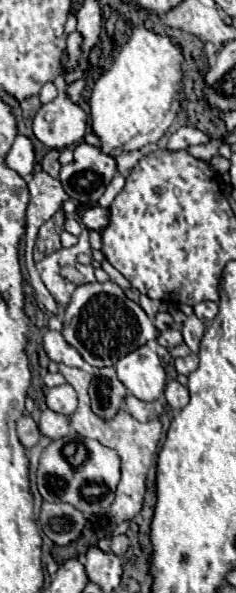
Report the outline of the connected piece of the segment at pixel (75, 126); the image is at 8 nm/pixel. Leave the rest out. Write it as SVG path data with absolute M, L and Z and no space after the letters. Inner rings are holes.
M65 49L61 57L62 69L54 80L58 90L57 99L45 103L33 119L35 137L51 149L65 149L69 145L81 143L88 125L89 116L67 97L64 69L67 61Z

